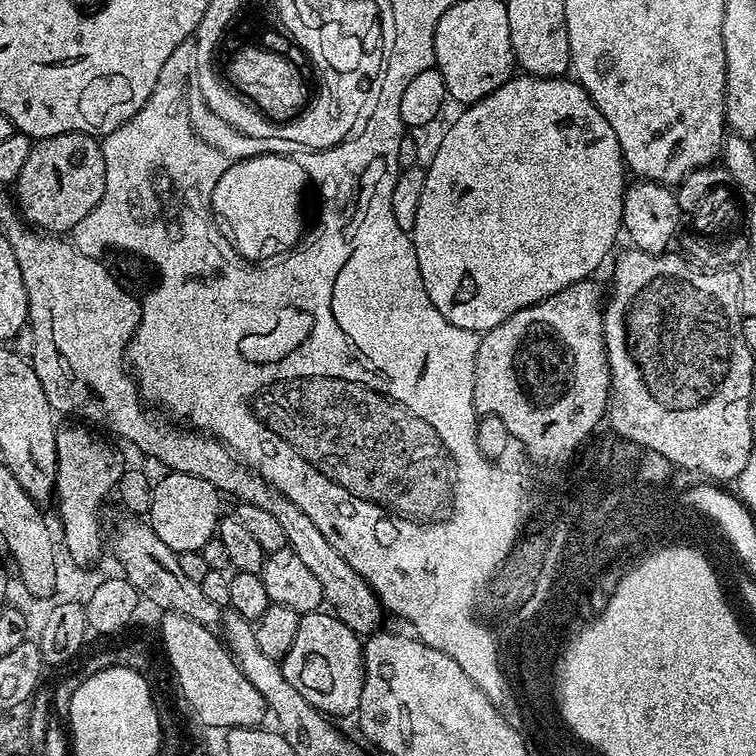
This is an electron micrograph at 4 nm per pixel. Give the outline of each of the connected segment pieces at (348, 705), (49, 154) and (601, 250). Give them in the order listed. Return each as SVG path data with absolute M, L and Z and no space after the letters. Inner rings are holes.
M328 610L305 612L300 617L298 638L280 661L286 682L320 712L329 717L359 713L364 689L364 646L361 637Z
M71 132L33 143L30 158L26 158L26 166L22 166L22 174L18 174L16 179L14 200L19 211L37 229L48 234L68 234L75 224L82 222L82 218L90 214L90 210L94 210L94 206L98 206L98 202L102 202L102 194L105 190L106 162L101 141L97 137L87 136L81 132Z
M516 74L498 86L494 94L486 94L486 98L467 105L461 112L464 113L449 126L448 133L441 138L432 161L426 164L422 199L418 202L418 218L414 218L410 235L414 254L418 254L422 286L426 286L430 302L438 306L438 314L462 330L483 334L506 322L510 314L518 314L518 310L526 310L547 296L558 294L558 290L566 290L566 286L587 280L593 275L592 271L607 258L608 251L615 246L616 235L621 235L622 232L626 165L624 151L620 149L620 143L614 134L614 126L606 122L602 110L594 106L590 94L572 78Z

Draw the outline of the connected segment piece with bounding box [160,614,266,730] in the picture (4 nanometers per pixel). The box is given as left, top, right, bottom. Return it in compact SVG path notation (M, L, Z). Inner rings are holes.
M168 614L160 624L168 660L176 671L176 680L192 707L192 712L208 728L255 728L265 723L262 694L250 686L246 674L232 659L232 653L215 631L185 616Z

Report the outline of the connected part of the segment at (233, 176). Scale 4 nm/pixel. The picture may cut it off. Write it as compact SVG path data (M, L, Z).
M283 153L263 154L231 163L218 180L212 209L225 224L236 251L246 260L272 259L296 246L304 232L302 198L308 174Z

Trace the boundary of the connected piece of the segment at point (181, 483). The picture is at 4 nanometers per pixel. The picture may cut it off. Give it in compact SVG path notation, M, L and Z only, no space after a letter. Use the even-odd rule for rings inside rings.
M169 471L152 489L150 510L146 514L147 523L176 553L198 552L206 546L208 540L217 535L222 519L220 513L221 493L216 487L202 478L194 478L189 472Z

